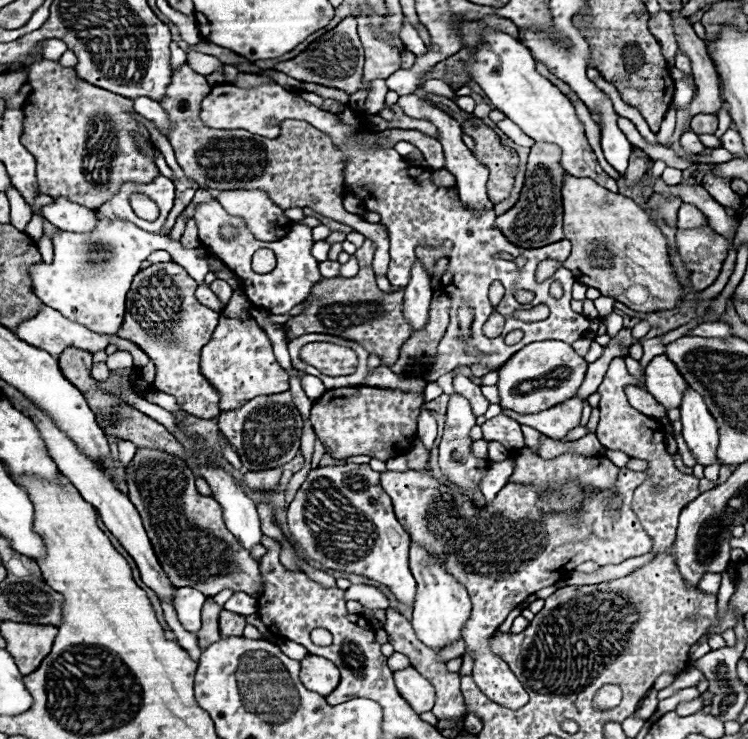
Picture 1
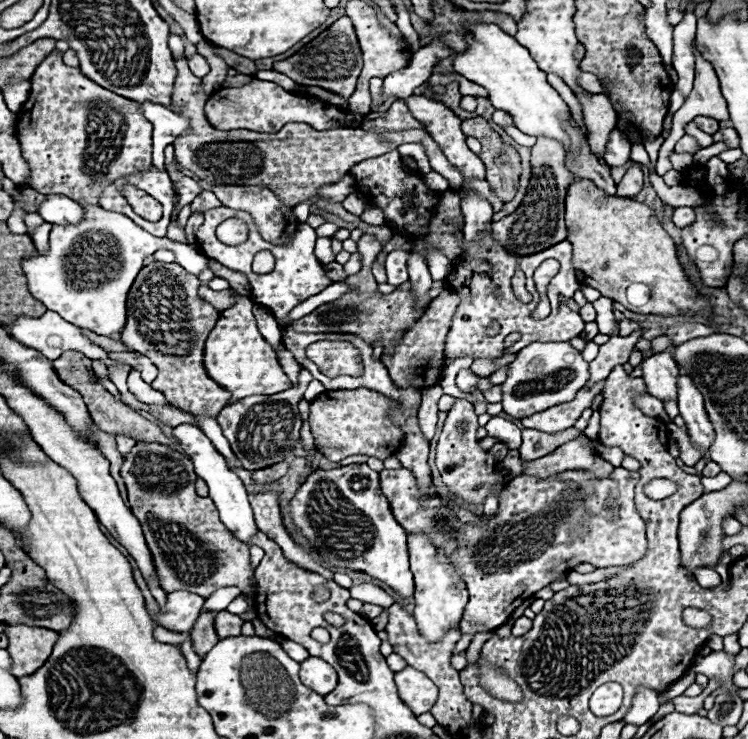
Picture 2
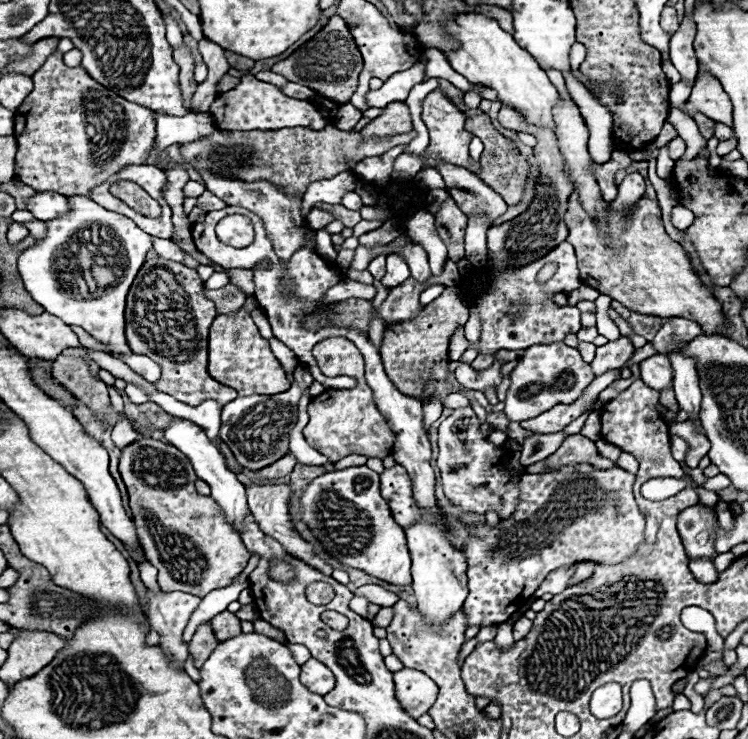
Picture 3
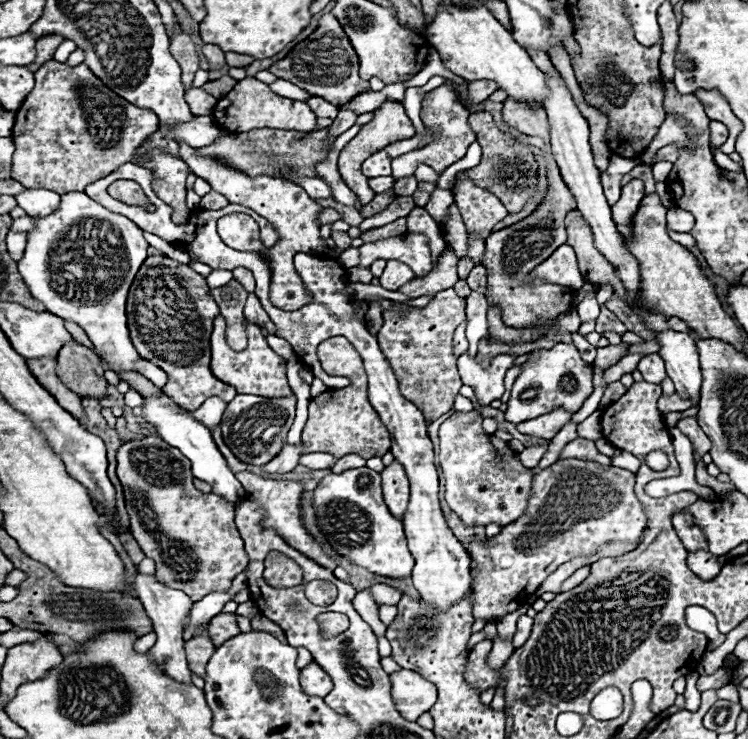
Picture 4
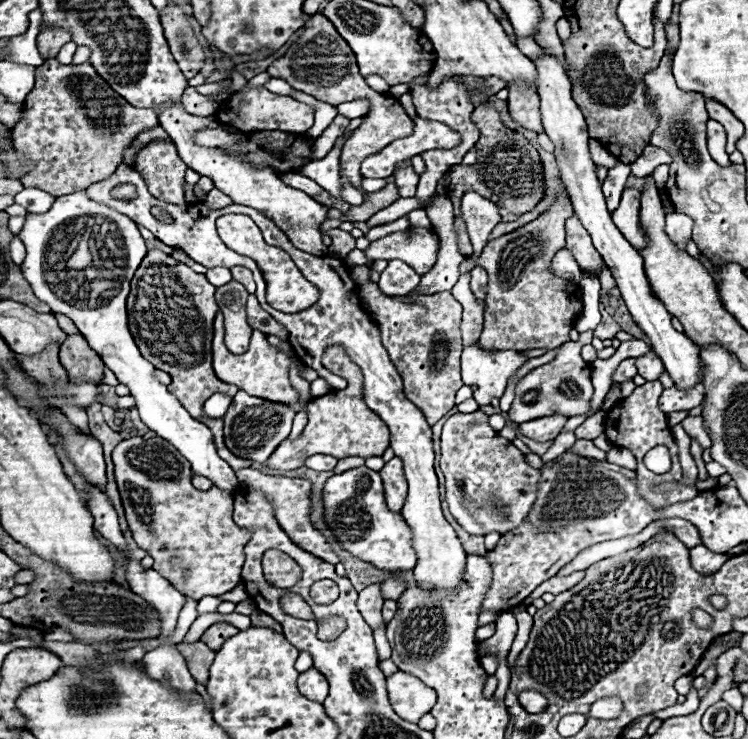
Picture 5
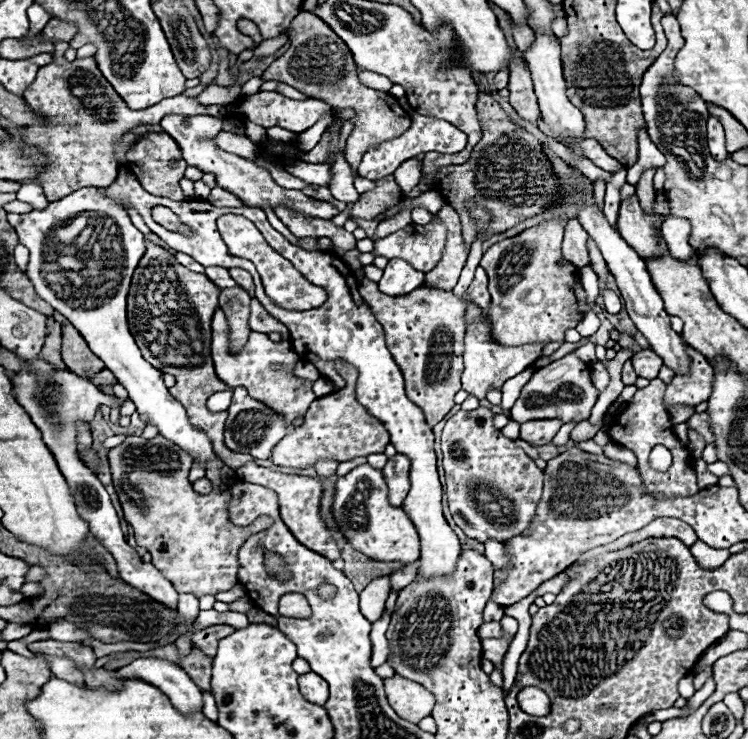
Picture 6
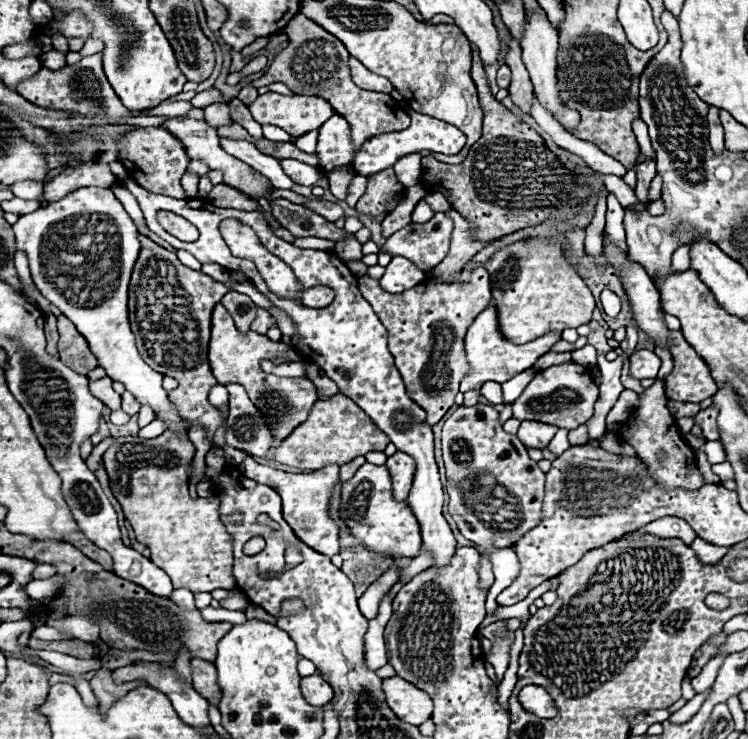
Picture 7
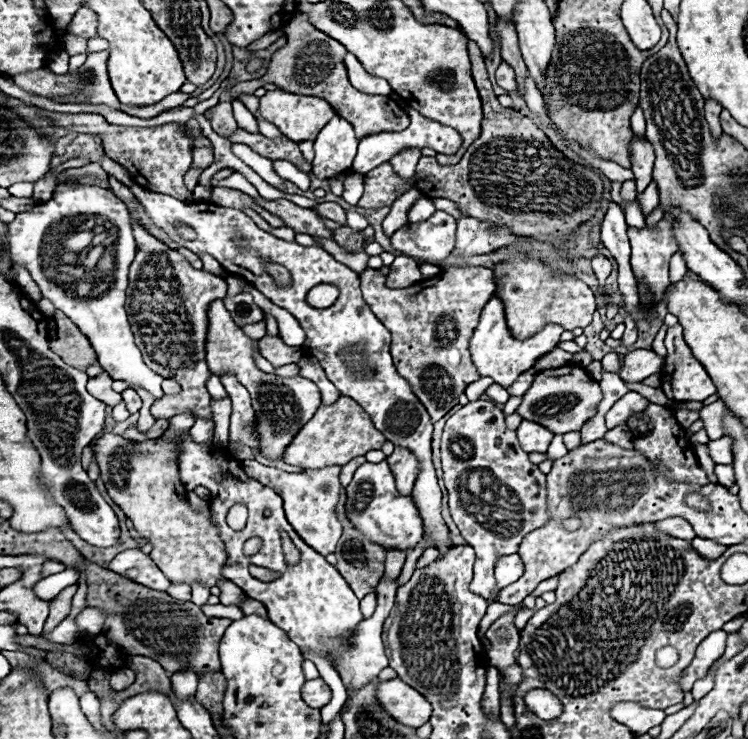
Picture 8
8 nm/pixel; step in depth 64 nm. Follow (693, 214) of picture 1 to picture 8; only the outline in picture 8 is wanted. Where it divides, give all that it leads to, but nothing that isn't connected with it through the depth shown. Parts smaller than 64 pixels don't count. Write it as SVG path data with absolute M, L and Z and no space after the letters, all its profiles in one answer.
M678 252L676 256L672 256L672 260L670 260L670 280L672 282L678 282L684 274L686 274L686 262L684 262L684 258L682 258L682 254Z

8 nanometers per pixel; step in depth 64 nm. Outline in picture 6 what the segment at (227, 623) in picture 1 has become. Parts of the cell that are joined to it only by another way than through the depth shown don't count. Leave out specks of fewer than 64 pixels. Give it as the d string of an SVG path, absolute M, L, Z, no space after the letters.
M216 624L216 626L208 626L202 630L196 630L192 634L192 644L196 648L200 648L206 656L216 656L216 648L218 648L218 640L222 640L224 636L228 636L228 632L234 632L232 626L226 624Z

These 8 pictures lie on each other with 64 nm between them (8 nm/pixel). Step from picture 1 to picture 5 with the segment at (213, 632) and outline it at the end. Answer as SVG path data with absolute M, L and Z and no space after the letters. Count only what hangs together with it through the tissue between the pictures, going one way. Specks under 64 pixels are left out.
M202 642L177 644L177 649L184 656L184 662L186 662L192 678L198 684L206 684L208 682L208 668L210 668L210 664L214 660L214 652Z

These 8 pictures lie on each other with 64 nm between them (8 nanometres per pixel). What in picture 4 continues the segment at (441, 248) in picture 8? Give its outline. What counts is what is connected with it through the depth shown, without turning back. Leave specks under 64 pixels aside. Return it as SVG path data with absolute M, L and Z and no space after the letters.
M400 234L392 236L386 240L370 242L360 248L360 266L368 268L374 260L400 260L408 264L414 274L426 276L432 270L432 254L430 254L430 244L424 234Z

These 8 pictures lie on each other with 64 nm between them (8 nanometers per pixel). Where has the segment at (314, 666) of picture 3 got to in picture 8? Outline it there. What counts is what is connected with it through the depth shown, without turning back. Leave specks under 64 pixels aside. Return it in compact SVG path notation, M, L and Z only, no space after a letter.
M322 678L316 680L306 680L302 686L302 700L310 706L310 708L322 708L330 702L330 688L326 686L326 682Z

